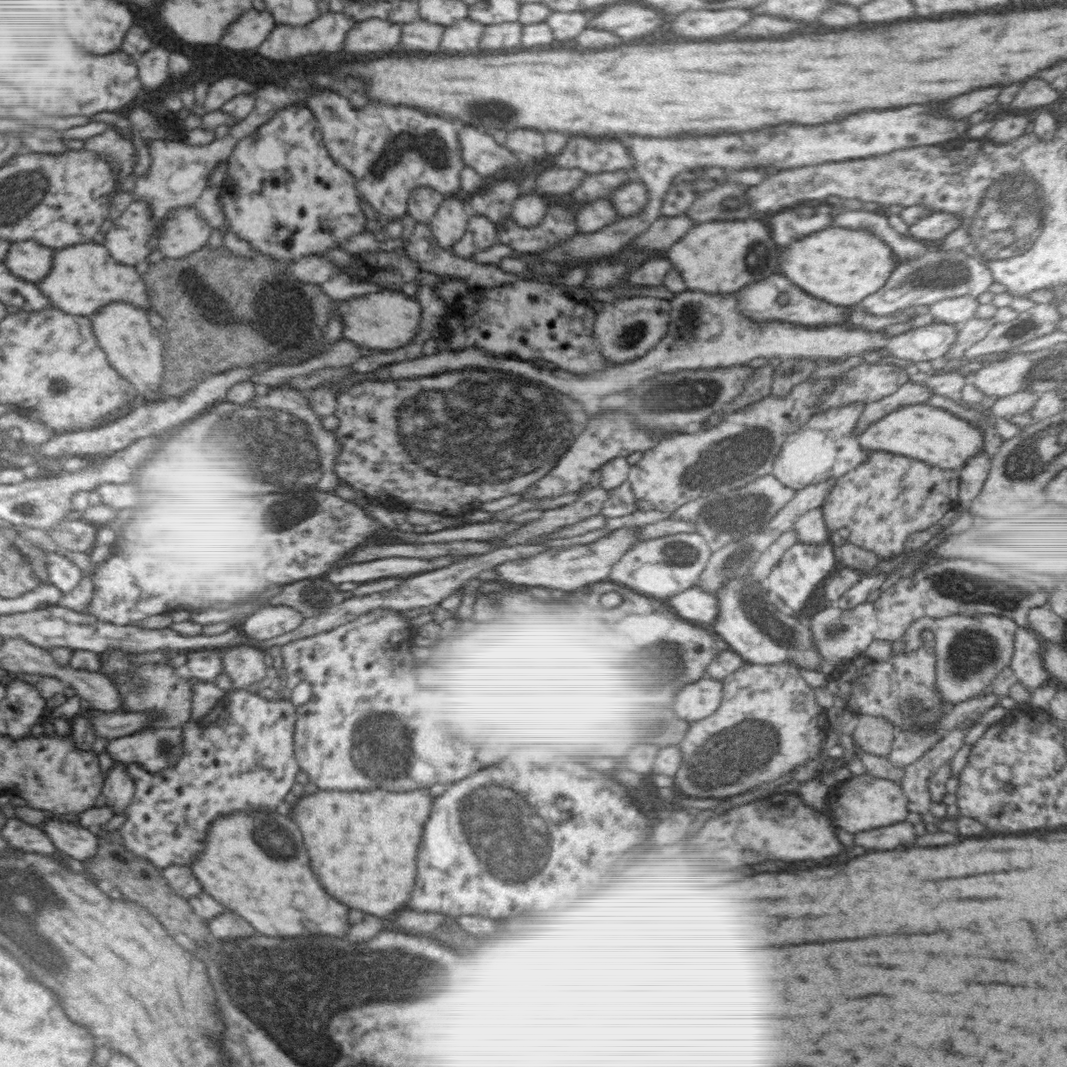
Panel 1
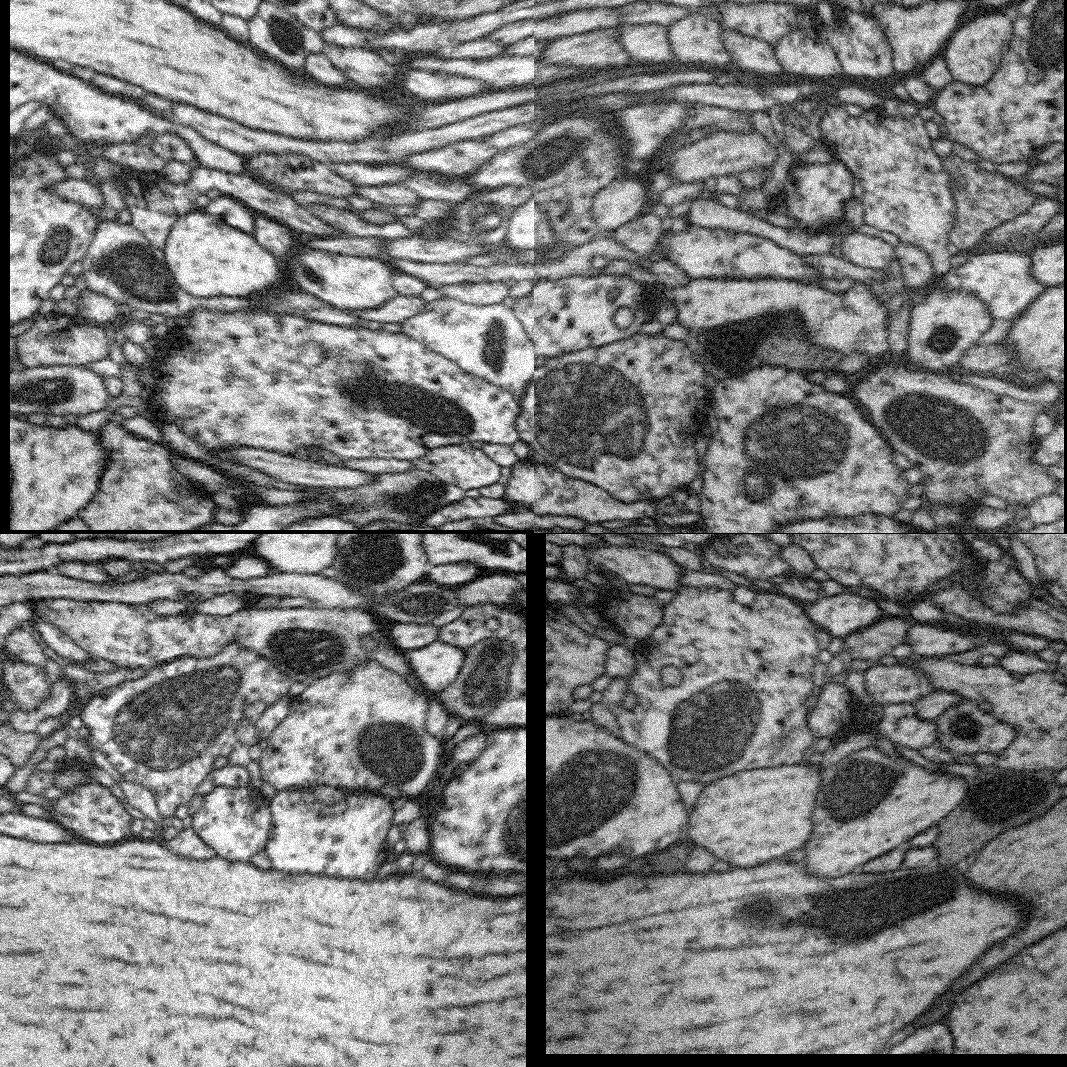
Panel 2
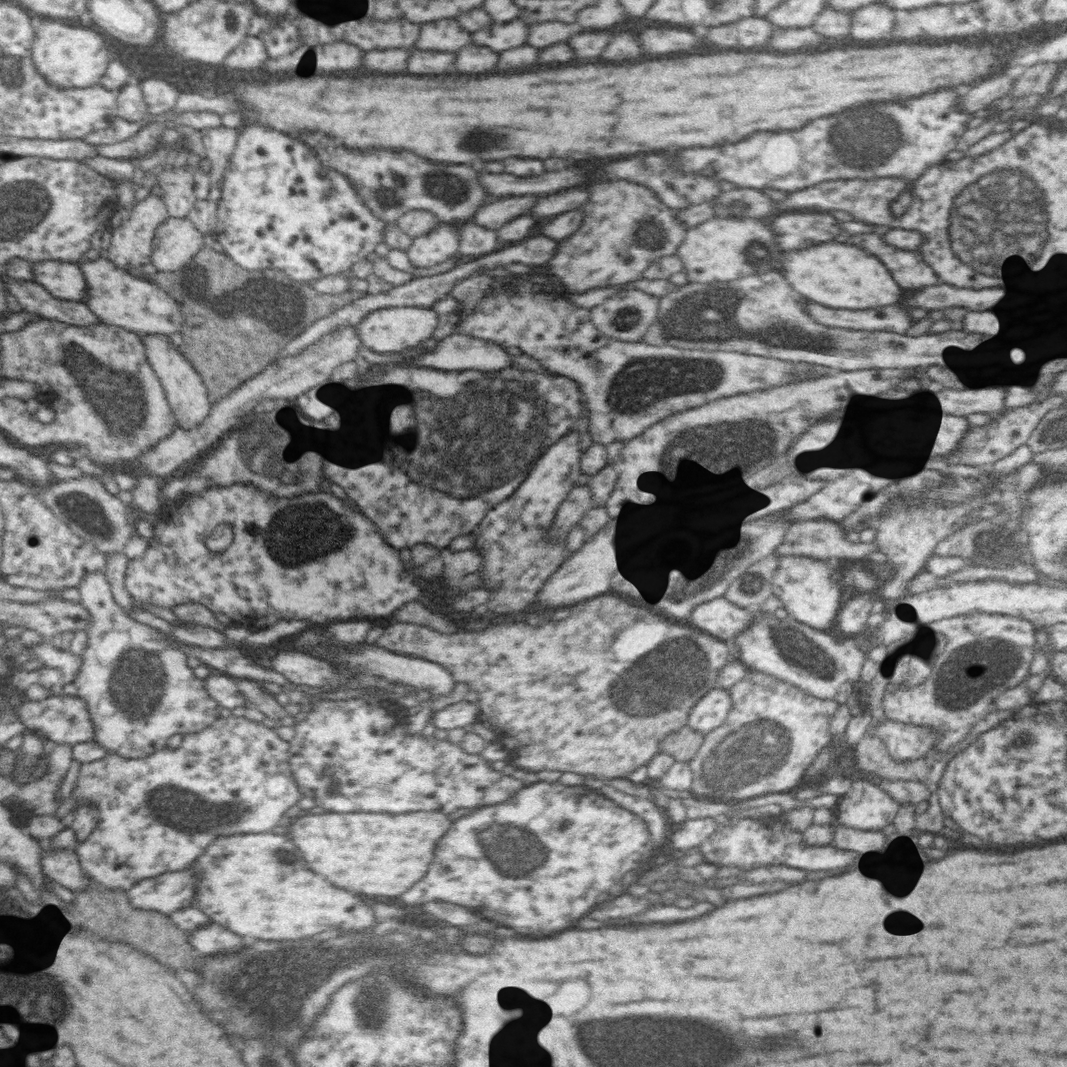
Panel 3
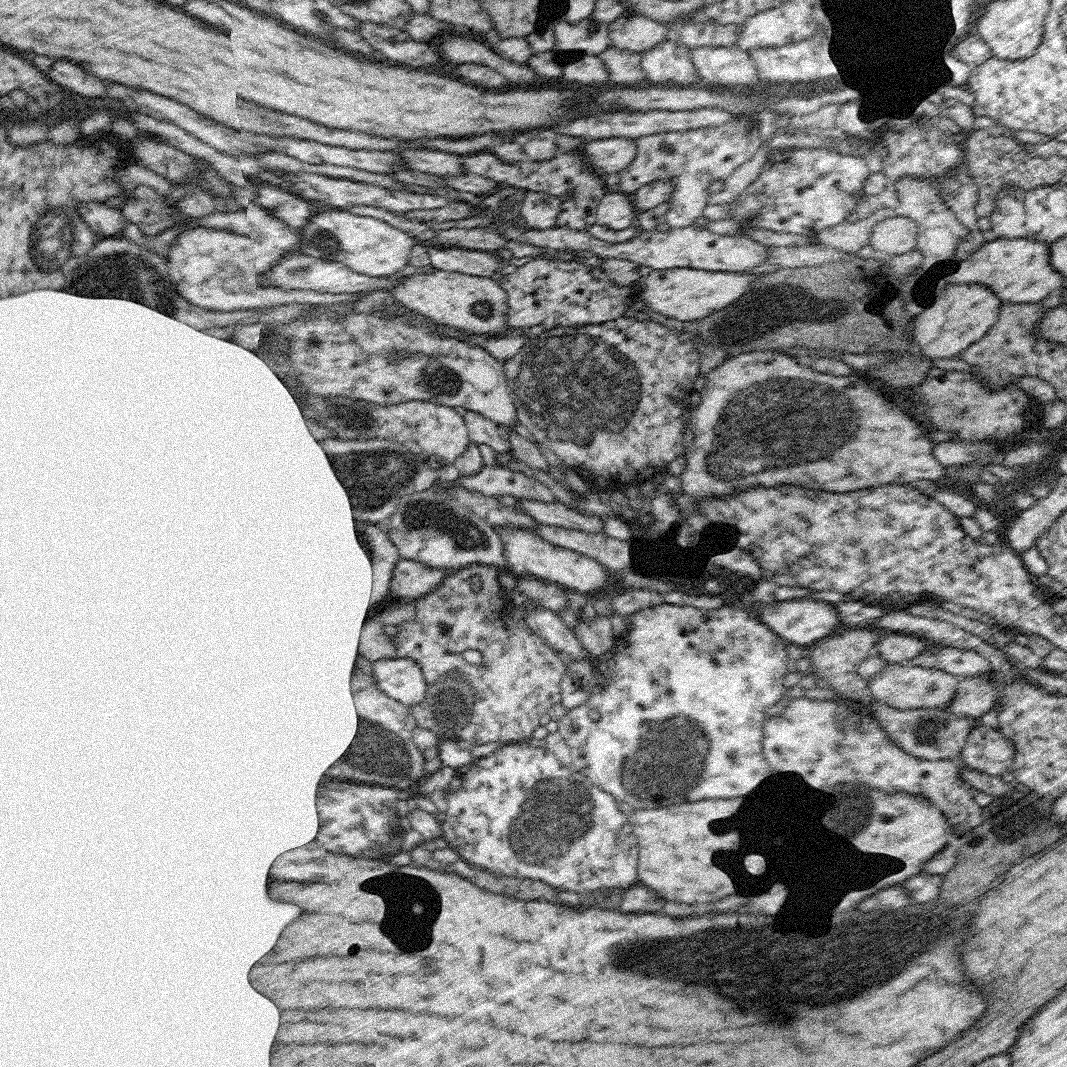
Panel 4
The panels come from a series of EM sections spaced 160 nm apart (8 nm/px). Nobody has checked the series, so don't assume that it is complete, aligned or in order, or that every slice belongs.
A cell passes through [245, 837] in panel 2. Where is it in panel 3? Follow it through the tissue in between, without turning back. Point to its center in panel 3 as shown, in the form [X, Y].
[863, 807]

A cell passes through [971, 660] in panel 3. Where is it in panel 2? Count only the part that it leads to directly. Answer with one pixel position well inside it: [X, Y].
[54, 637]

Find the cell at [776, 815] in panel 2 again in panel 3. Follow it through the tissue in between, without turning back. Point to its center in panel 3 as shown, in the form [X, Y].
[378, 854]

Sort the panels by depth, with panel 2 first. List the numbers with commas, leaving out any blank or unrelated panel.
2, 4, 1, 3

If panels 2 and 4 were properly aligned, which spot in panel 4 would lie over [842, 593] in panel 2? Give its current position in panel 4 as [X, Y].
[821, 596]

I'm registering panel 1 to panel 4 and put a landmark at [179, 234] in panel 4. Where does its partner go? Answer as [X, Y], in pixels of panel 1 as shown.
[886, 231]

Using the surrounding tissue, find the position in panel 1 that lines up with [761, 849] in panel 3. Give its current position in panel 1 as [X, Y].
[765, 837]

